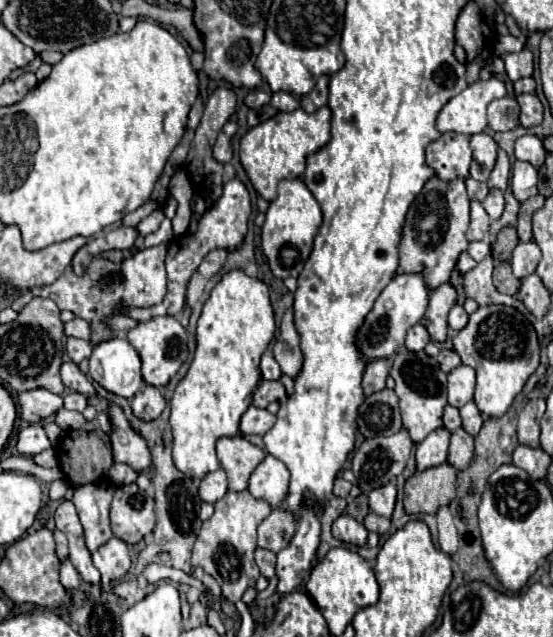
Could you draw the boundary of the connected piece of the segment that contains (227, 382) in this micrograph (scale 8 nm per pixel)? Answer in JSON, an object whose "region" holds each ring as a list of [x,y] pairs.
{"region":[[[242,270],[226,274],[220,284],[210,292],[210,298],[204,302],[200,320],[198,320],[198,346],[188,374],[180,380],[174,398],[170,402],[170,428],[174,436],[174,466],[188,478],[202,480],[206,474],[220,468],[216,458],[214,444],[218,438],[234,438],[240,430],[240,416],[252,404],[252,392],[260,382],[260,356],[274,338],[274,312],[268,298],[268,286],[256,278],[246,276]]]}

